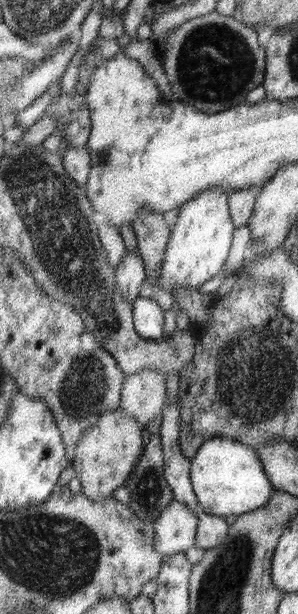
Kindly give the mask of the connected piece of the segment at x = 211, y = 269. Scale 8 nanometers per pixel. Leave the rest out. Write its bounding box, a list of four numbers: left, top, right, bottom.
[160,189,237,293]

